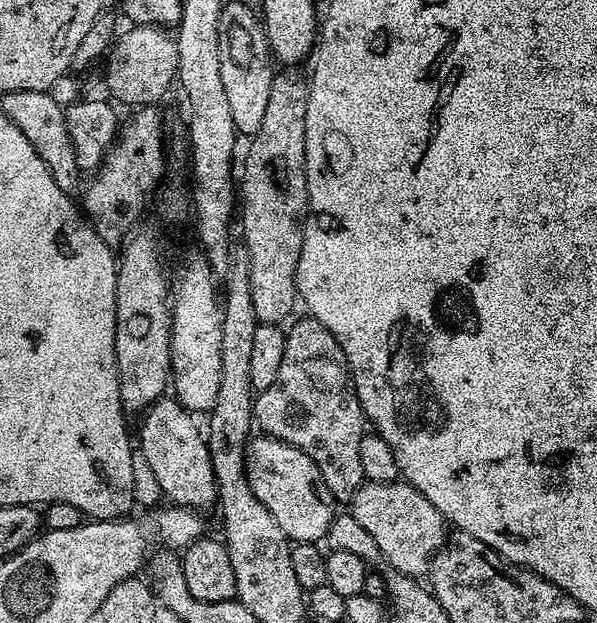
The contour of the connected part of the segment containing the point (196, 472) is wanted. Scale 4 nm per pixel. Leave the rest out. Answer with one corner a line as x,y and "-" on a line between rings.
164,397
152,403
146,411
142,412
139,423
139,439
137,435
138,450
143,451
145,458
153,469
154,476
162,491
162,498
170,501
177,507
190,507
192,509
214,508
217,503
217,492
215,489
215,474
213,473
213,461
209,457
207,440
204,432
195,424
196,416
188,411
186,407
179,404
174,397

